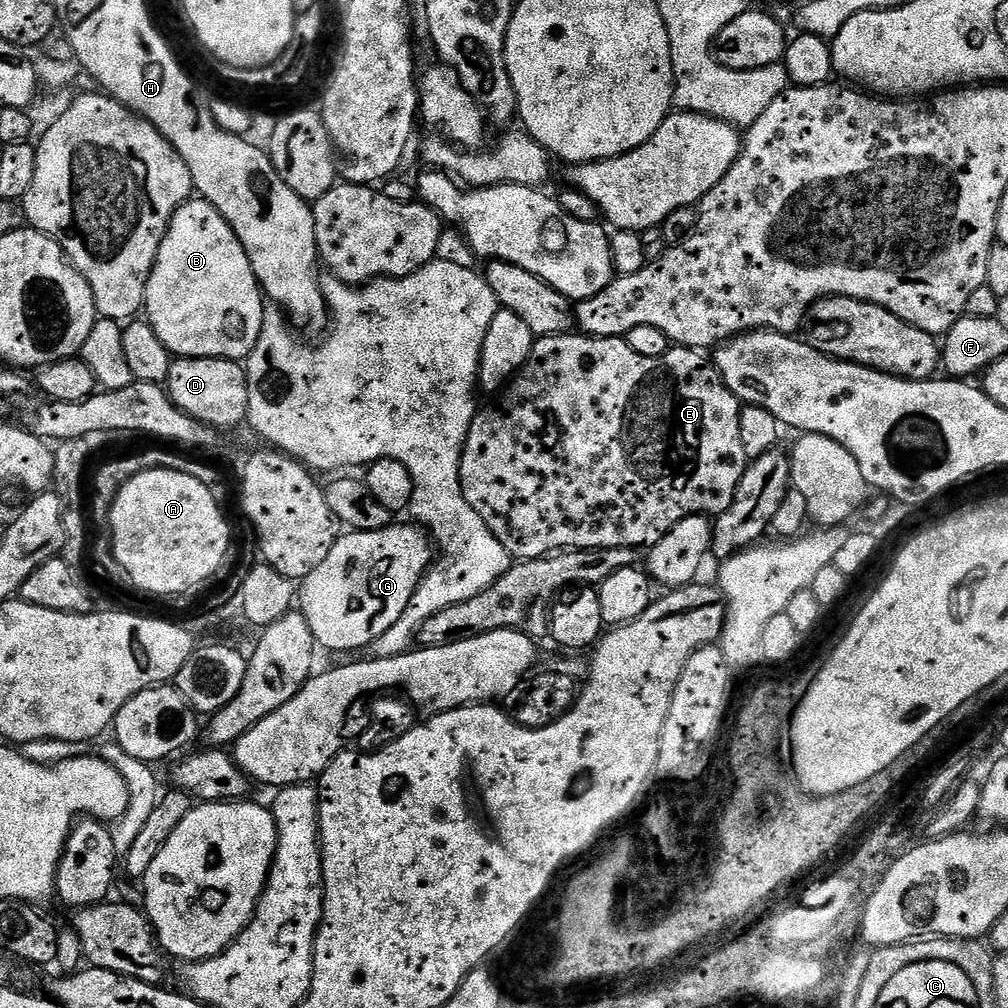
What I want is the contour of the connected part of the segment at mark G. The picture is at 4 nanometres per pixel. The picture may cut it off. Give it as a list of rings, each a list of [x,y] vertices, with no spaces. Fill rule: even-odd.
[[[393,522],[382,530],[373,532],[349,531],[348,536],[341,535],[336,541],[334,550],[326,554],[322,566],[318,566],[314,577],[316,583],[316,620],[314,616],[314,631],[316,643],[321,649],[329,648],[332,652],[352,652],[355,648],[367,649],[369,644],[398,618],[402,618],[402,610],[416,593],[420,580],[428,573],[434,559],[434,548],[430,543],[427,531],[421,530],[415,523],[399,524]]]

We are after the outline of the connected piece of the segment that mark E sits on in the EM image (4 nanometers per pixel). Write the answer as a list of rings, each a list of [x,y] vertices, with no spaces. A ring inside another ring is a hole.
[[[561,334],[559,336],[542,336],[533,339],[530,358],[520,367],[520,371],[504,385],[499,395],[493,399],[497,400],[489,408],[481,407],[477,411],[476,417],[472,420],[472,425],[468,431],[466,442],[464,443],[464,453],[460,459],[462,494],[466,498],[466,502],[470,502],[470,506],[474,506],[474,511],[478,513],[478,518],[482,518],[482,522],[486,522],[486,526],[494,534],[494,538],[498,538],[498,542],[502,542],[502,546],[506,546],[508,555],[512,557],[513,561],[541,560],[543,556],[551,556],[557,552],[571,550],[573,548],[635,548],[637,550],[644,550],[653,544],[657,544],[666,533],[674,530],[674,526],[678,526],[678,522],[682,522],[686,518],[690,518],[691,516],[715,518],[721,516],[724,512],[728,512],[734,502],[734,494],[736,493],[738,482],[742,478],[744,471],[748,468],[750,461],[746,454],[746,449],[742,446],[741,432],[738,427],[738,418],[740,417],[742,405],[737,396],[726,386],[726,382],[721,378],[720,371],[716,369],[715,363],[709,357],[707,360],[704,357],[707,355],[703,351],[694,348],[672,346],[669,347],[666,354],[662,354],[658,358],[642,358],[642,354],[634,354],[634,350],[630,350],[627,339],[618,336],[572,335]]]

